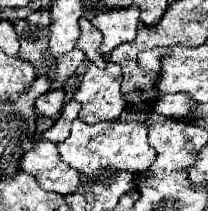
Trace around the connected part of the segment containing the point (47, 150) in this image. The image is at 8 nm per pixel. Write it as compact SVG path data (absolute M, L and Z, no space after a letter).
M38 141L32 151L24 153L20 161L20 169L24 173L34 175L40 187L44 187L46 191L54 191L60 195L76 193L78 187L90 179L112 183L112 179L118 175L118 171L104 171L104 175L80 175L80 171L68 167L60 159L58 145L48 141Z

